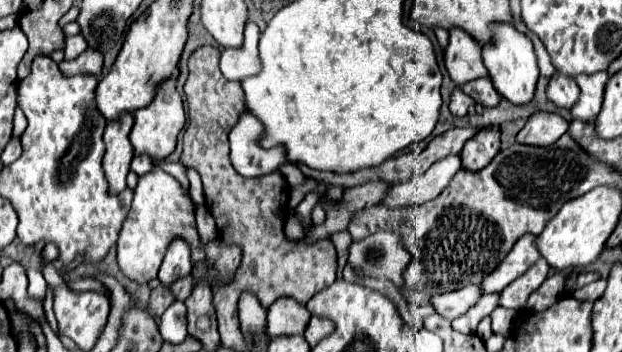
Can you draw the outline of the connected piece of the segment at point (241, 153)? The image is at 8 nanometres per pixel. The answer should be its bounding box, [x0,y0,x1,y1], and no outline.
[230,113,286,177]

